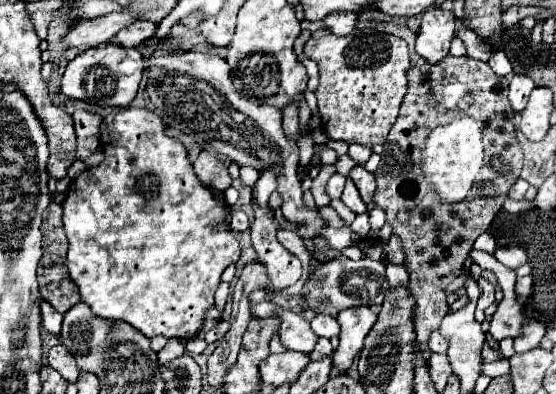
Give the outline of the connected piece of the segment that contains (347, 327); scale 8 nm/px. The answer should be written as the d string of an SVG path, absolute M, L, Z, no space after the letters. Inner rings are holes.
M368 306L358 308L346 308L338 314L340 324L340 346L334 350L332 364L338 372L346 372L358 352L364 346L364 338L370 332L370 328L376 322L376 312L372 312Z

